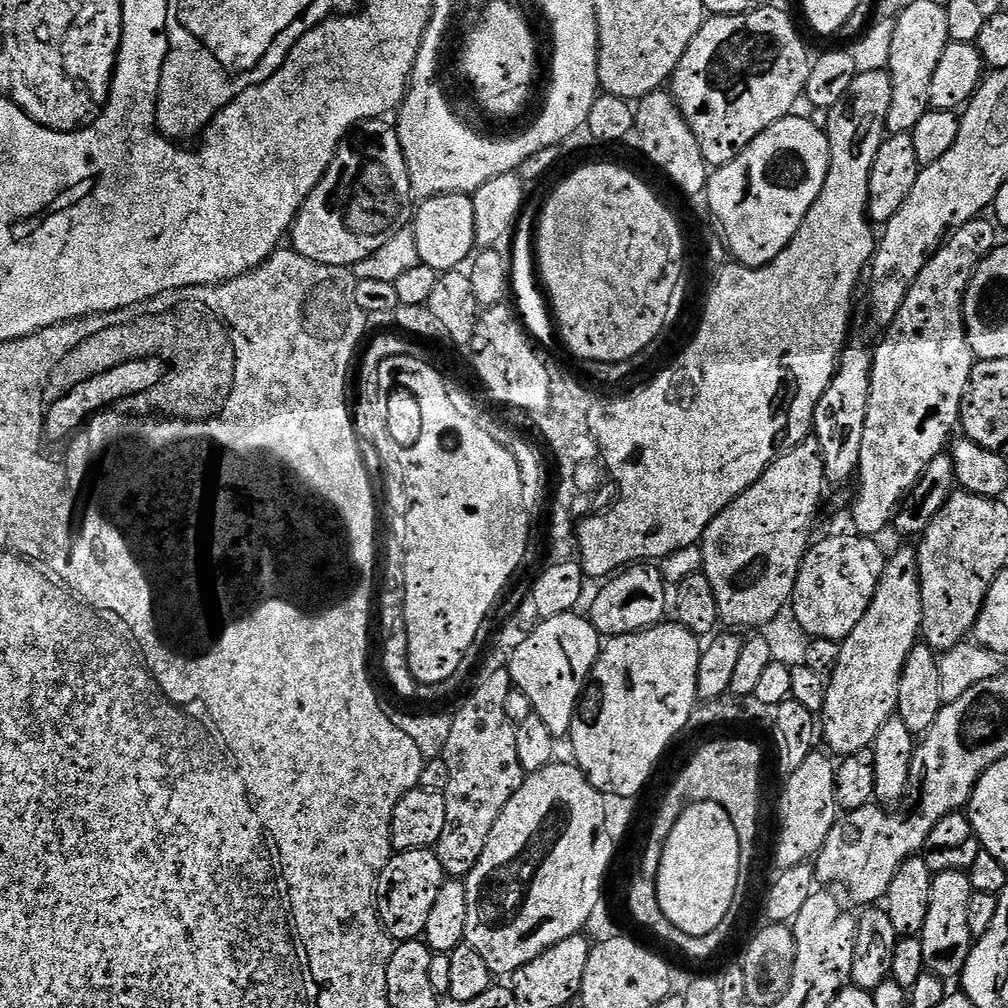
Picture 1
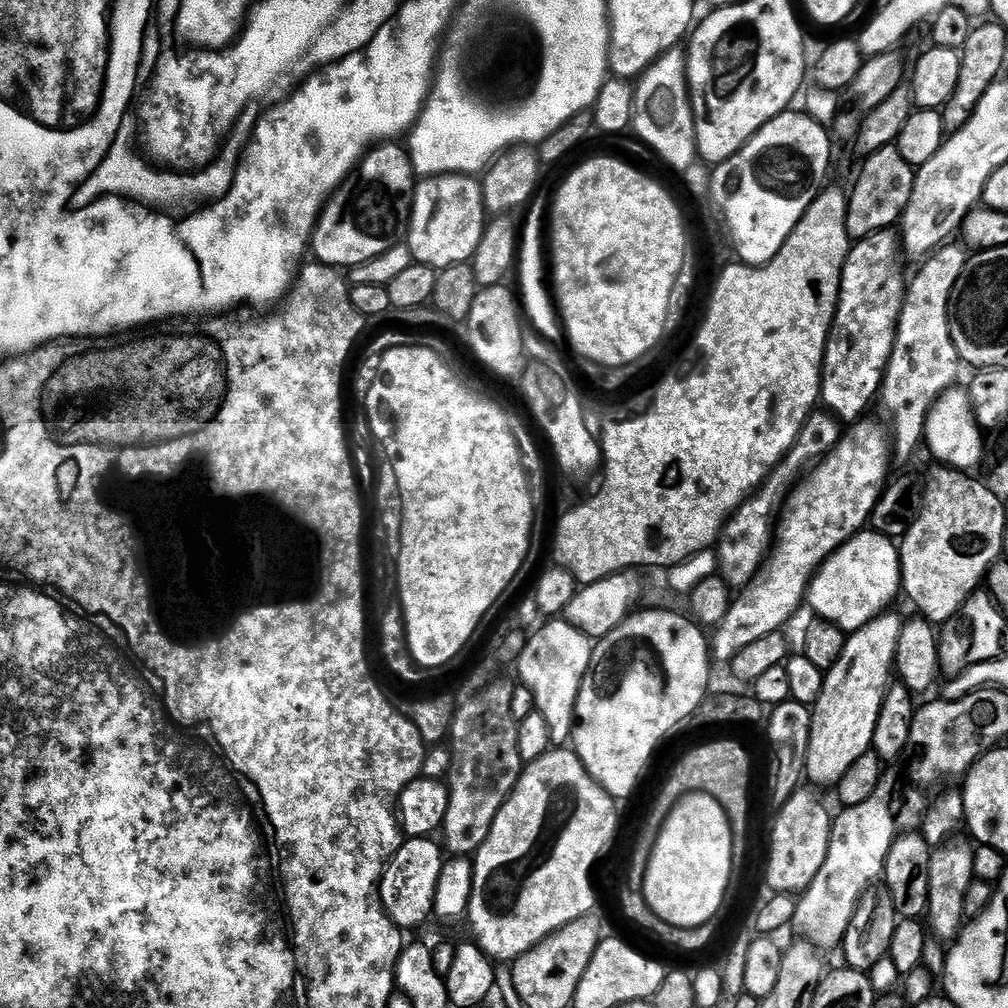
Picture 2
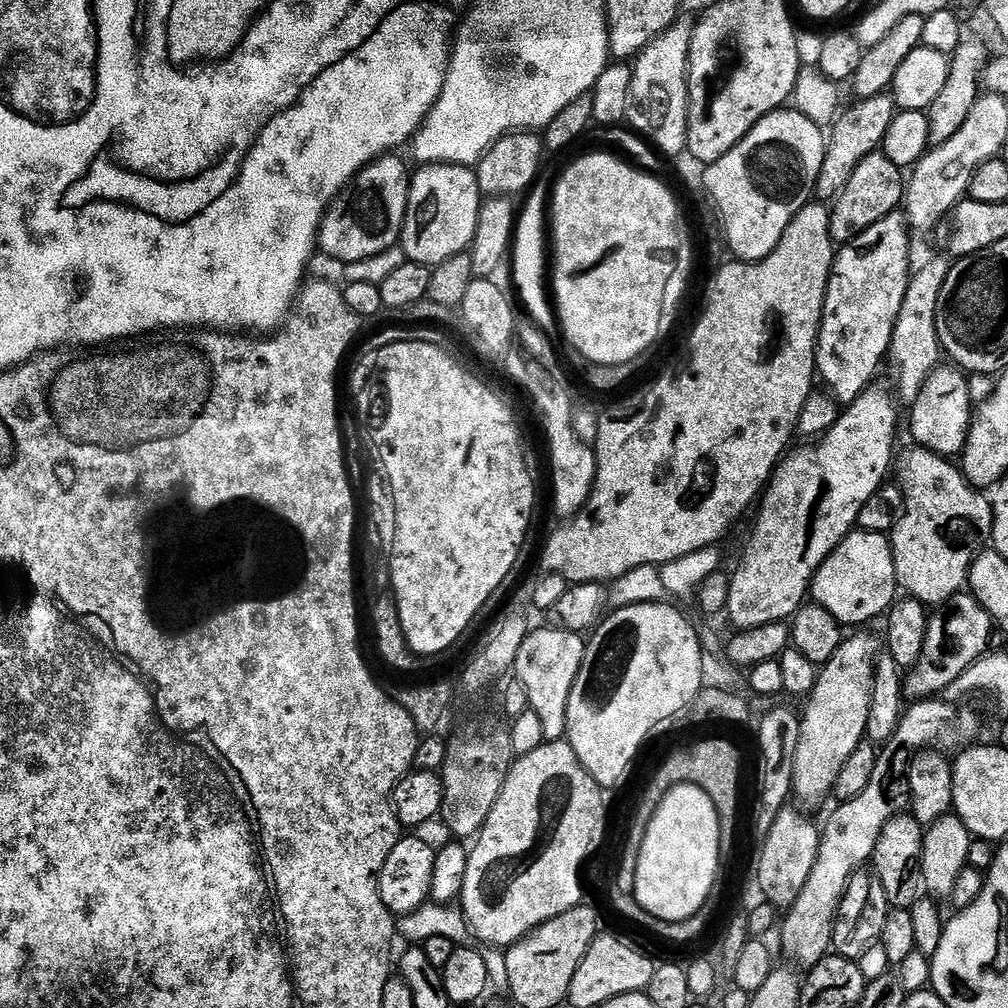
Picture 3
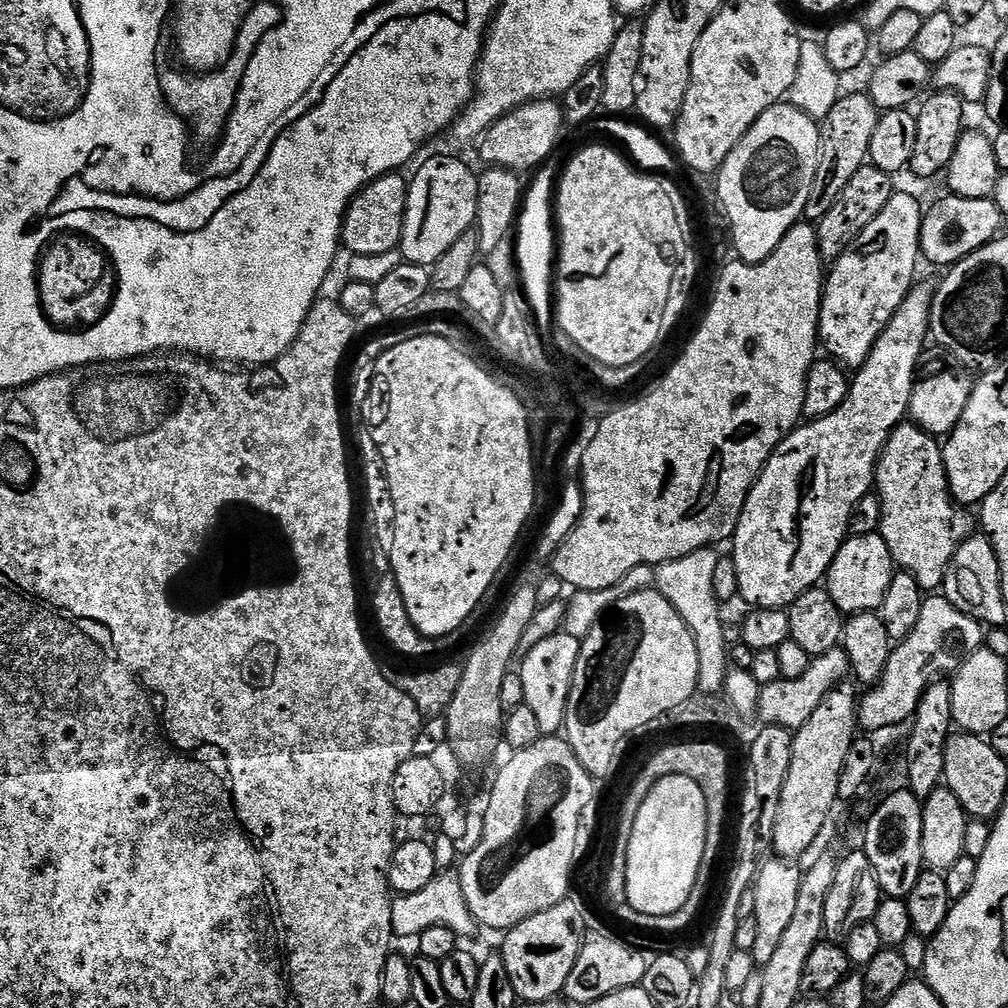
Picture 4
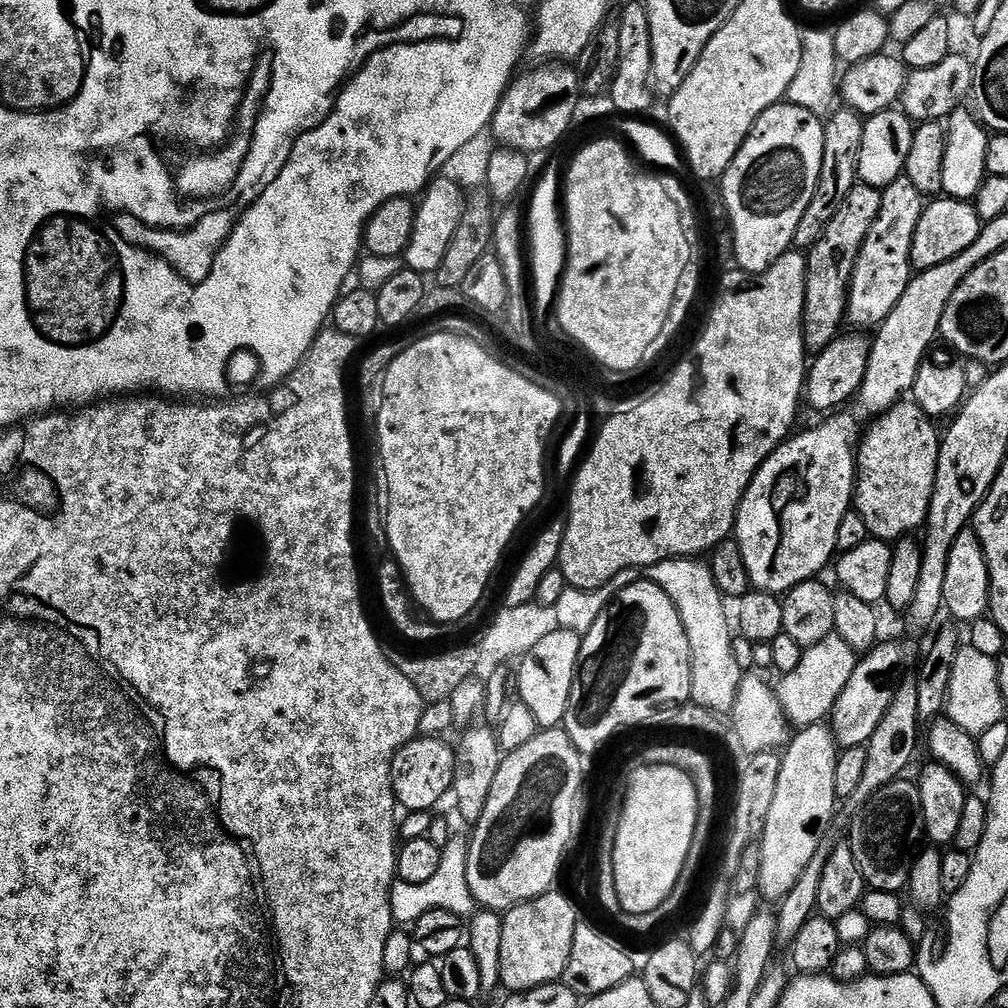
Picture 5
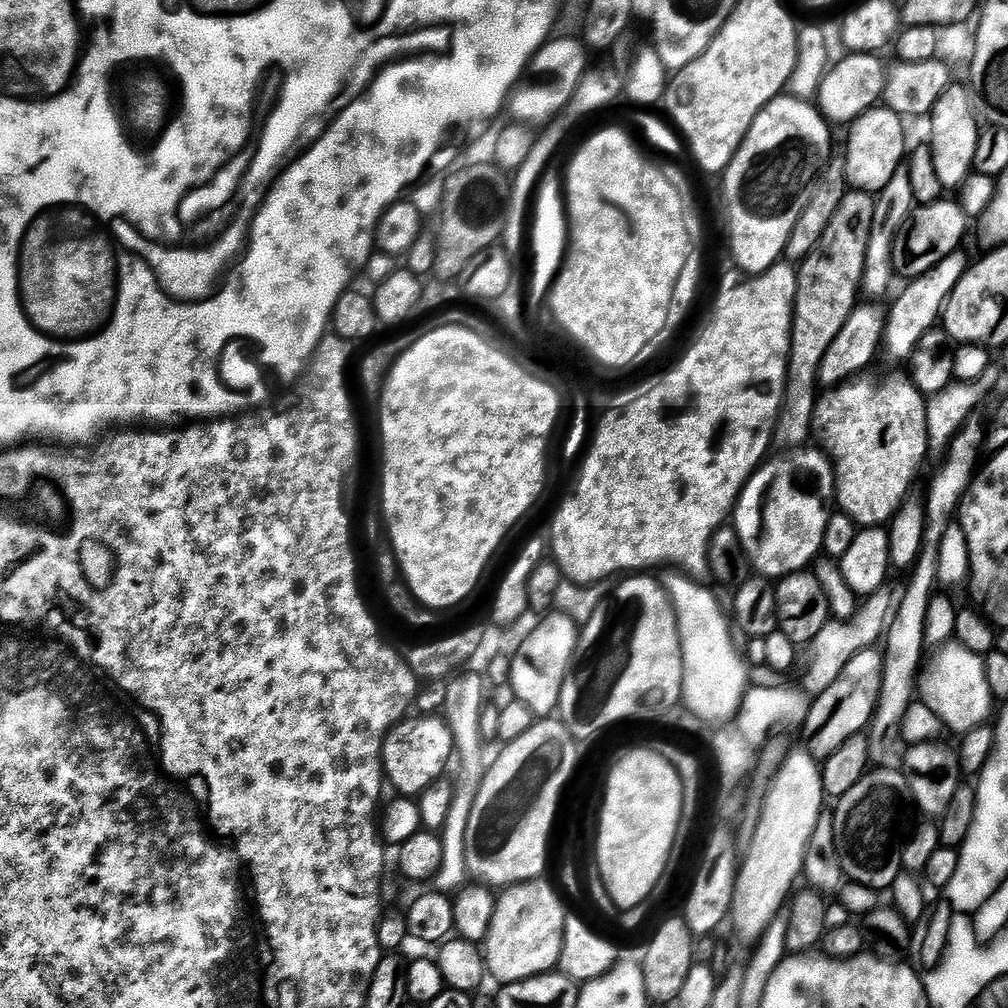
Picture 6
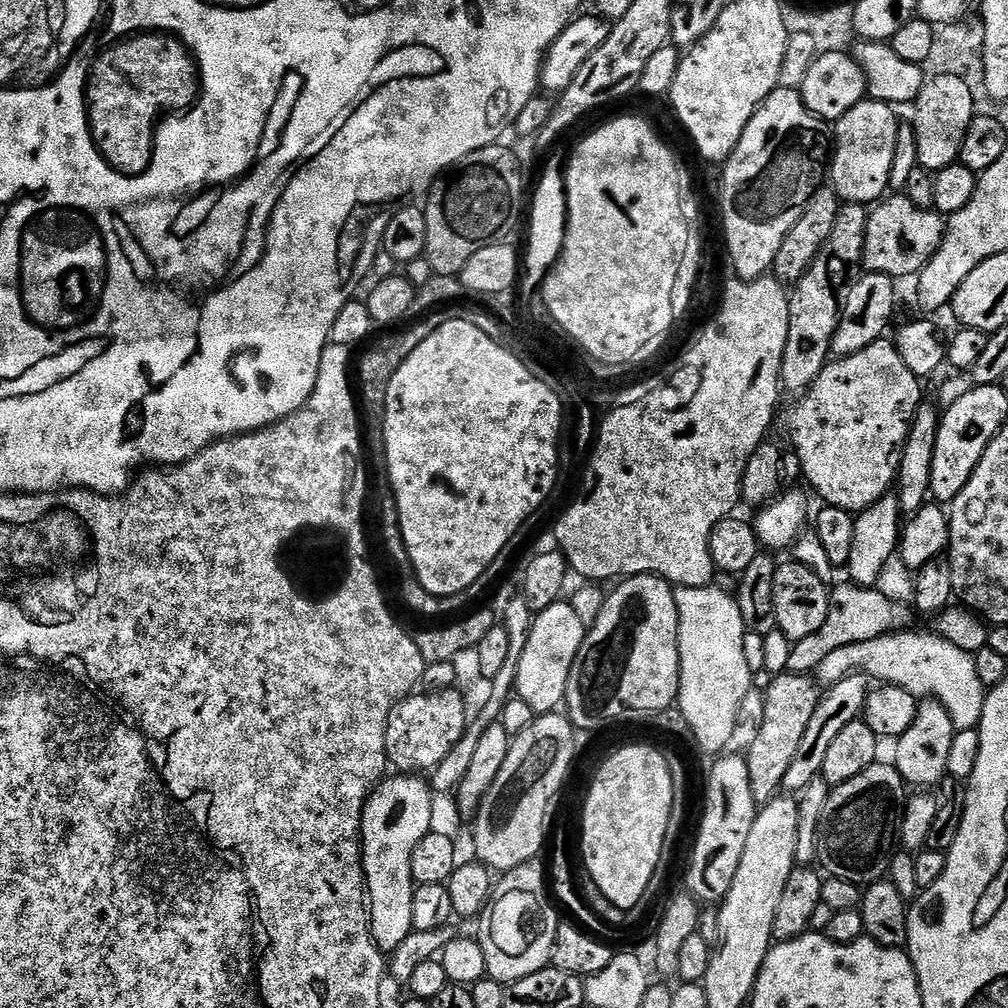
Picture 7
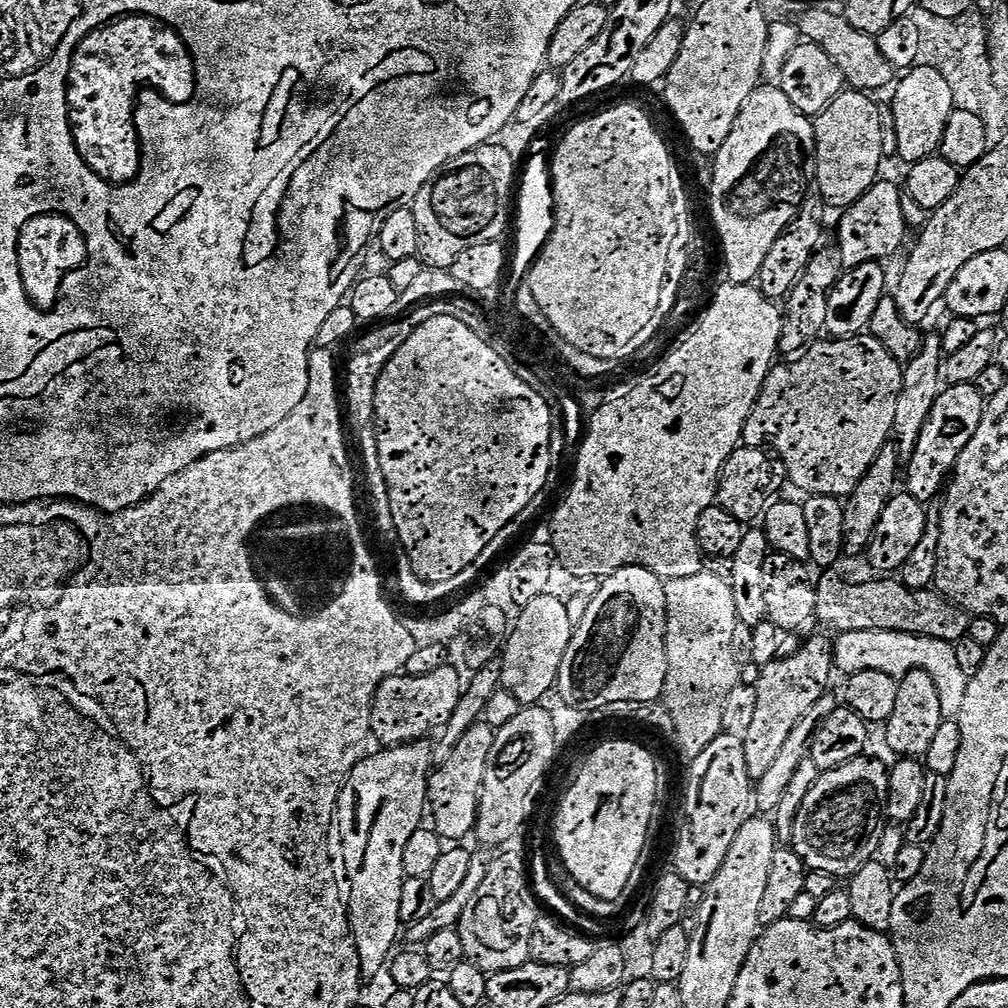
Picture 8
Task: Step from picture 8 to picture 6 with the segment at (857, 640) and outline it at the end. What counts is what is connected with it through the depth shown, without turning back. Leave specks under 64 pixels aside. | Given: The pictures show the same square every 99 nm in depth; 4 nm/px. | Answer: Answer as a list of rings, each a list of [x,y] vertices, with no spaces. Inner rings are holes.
[[[957,642],[939,645],[932,657],[927,657],[918,676],[918,696],[934,714],[938,714],[941,725],[955,734],[974,730],[993,715],[994,701],[990,686],[986,682],[984,656],[972,653],[966,646]]]

